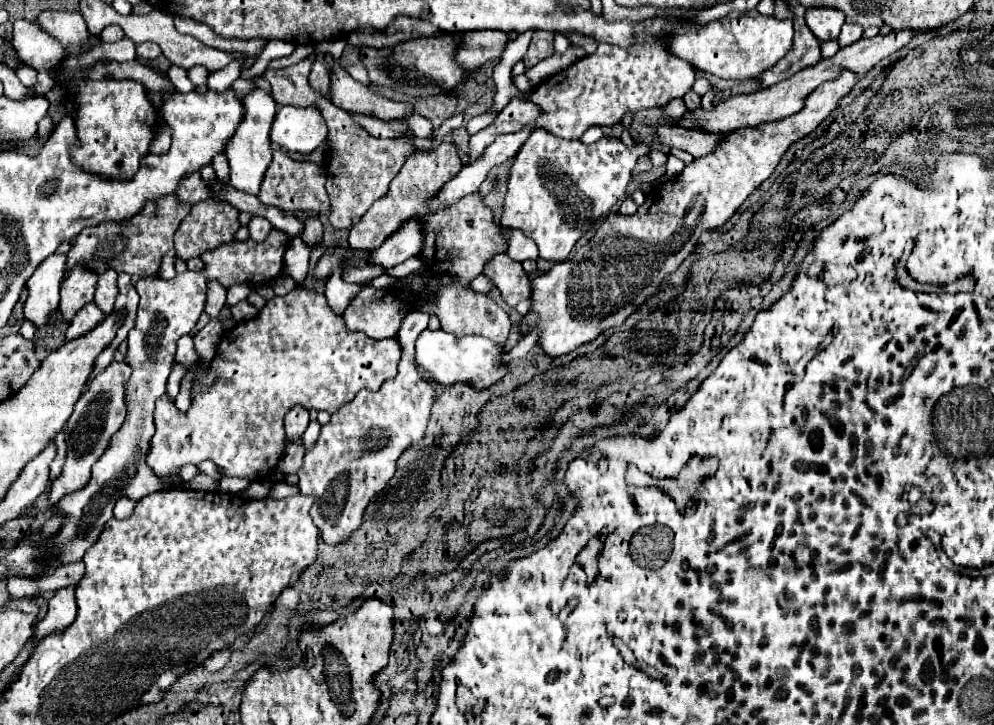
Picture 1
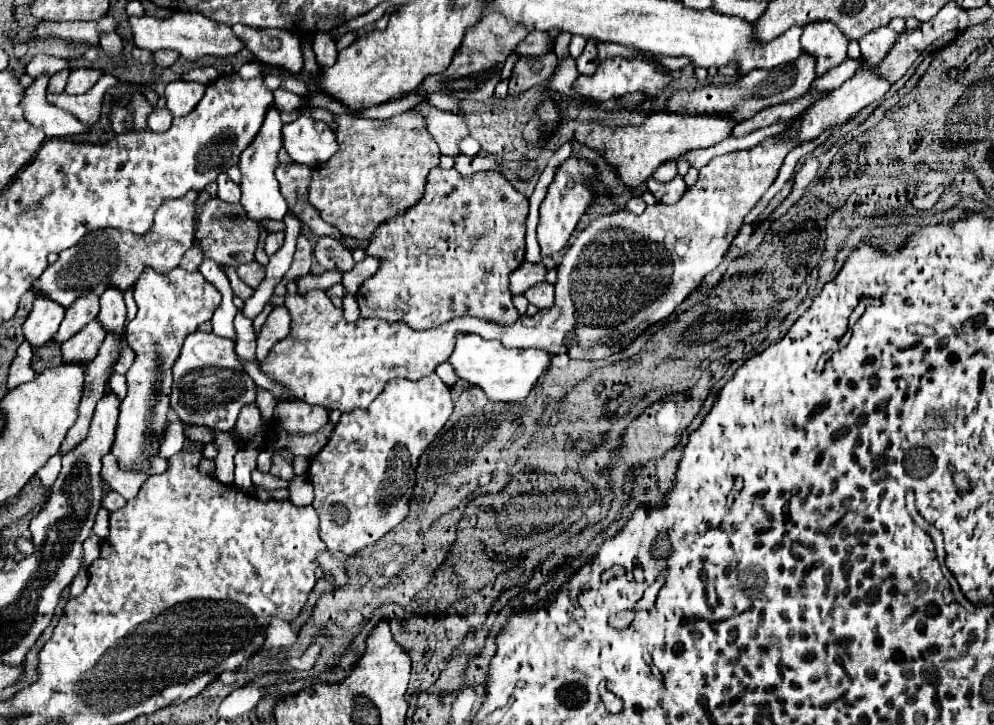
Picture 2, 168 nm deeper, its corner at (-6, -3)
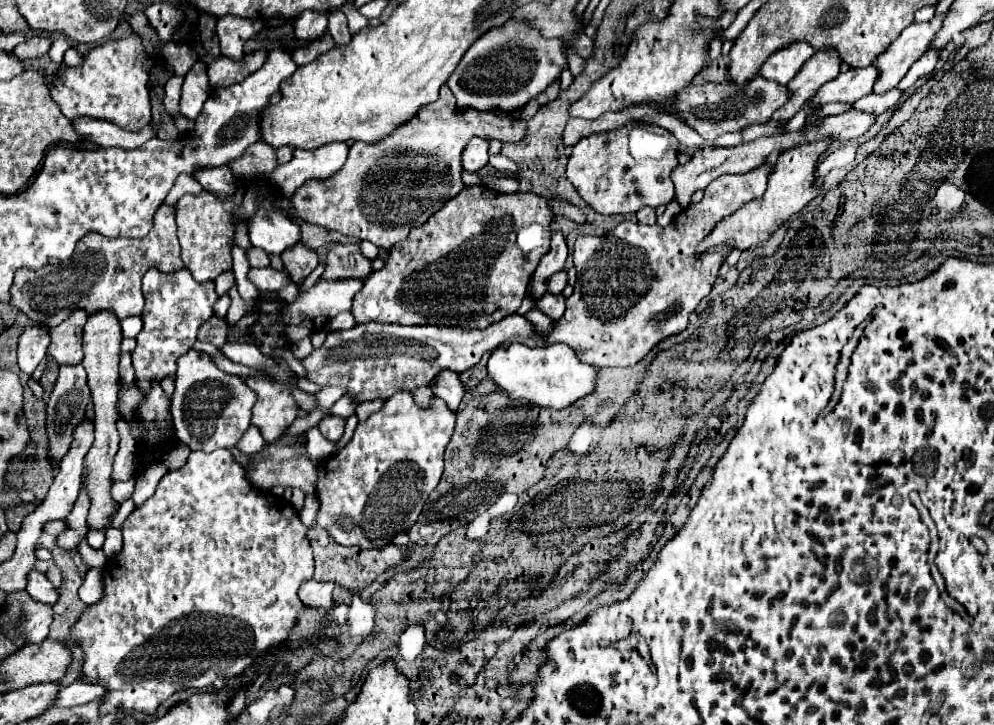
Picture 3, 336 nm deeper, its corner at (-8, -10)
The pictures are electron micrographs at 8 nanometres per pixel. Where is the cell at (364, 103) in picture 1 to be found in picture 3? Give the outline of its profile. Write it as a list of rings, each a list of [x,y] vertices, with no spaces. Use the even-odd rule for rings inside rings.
[[[474,136],[462,152],[462,168],[466,172],[478,172],[488,164],[488,140]]]

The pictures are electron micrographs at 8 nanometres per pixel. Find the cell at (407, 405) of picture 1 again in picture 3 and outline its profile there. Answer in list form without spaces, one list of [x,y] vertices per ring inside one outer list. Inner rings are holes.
[[[396,392],[378,412],[370,414],[356,426],[354,436],[338,454],[330,456],[318,466],[316,496],[320,496],[320,512],[316,516],[316,524],[342,546],[360,548],[382,548],[400,532],[408,532],[422,512],[428,494],[436,488],[442,476],[444,448],[450,442],[454,426],[456,412],[452,412],[444,400],[432,396],[432,404],[428,408],[420,408],[412,392]]]

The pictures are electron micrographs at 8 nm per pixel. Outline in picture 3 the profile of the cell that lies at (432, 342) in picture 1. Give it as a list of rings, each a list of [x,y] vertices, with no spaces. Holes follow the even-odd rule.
[[[512,342],[508,348],[492,350],[486,364],[488,378],[496,388],[504,390],[512,400],[526,400],[534,406],[546,406],[562,410],[578,398],[592,392],[594,366],[588,366],[576,358],[576,354],[564,344],[550,344],[546,348],[530,348],[522,342]]]

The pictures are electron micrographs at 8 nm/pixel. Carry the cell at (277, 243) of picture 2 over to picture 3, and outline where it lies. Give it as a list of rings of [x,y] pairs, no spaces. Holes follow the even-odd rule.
[[[296,244],[282,252],[282,262],[290,278],[300,284],[318,266],[318,254],[302,244]]]

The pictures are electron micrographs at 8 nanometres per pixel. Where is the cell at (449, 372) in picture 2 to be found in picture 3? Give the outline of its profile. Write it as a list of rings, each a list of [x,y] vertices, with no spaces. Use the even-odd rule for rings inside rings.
[[[440,370],[436,374],[436,378],[430,382],[430,388],[432,388],[434,396],[442,398],[452,412],[458,410],[464,394],[466,394],[464,386],[462,386],[462,382],[458,378],[458,374],[454,374],[452,370]]]

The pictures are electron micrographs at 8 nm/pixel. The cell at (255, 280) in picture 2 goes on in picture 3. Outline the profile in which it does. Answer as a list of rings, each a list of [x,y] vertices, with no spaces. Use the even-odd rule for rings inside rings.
[[[250,268],[248,272],[248,278],[250,282],[262,292],[262,290],[280,290],[288,284],[292,284],[292,278],[286,274],[286,272],[280,272],[280,270],[274,270],[274,268]]]

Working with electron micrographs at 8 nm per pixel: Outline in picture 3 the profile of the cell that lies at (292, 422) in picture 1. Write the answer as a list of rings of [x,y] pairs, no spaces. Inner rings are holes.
[[[324,416],[320,422],[318,422],[318,430],[332,442],[338,442],[342,438],[342,432],[344,432],[344,418],[338,418],[338,416]]]

